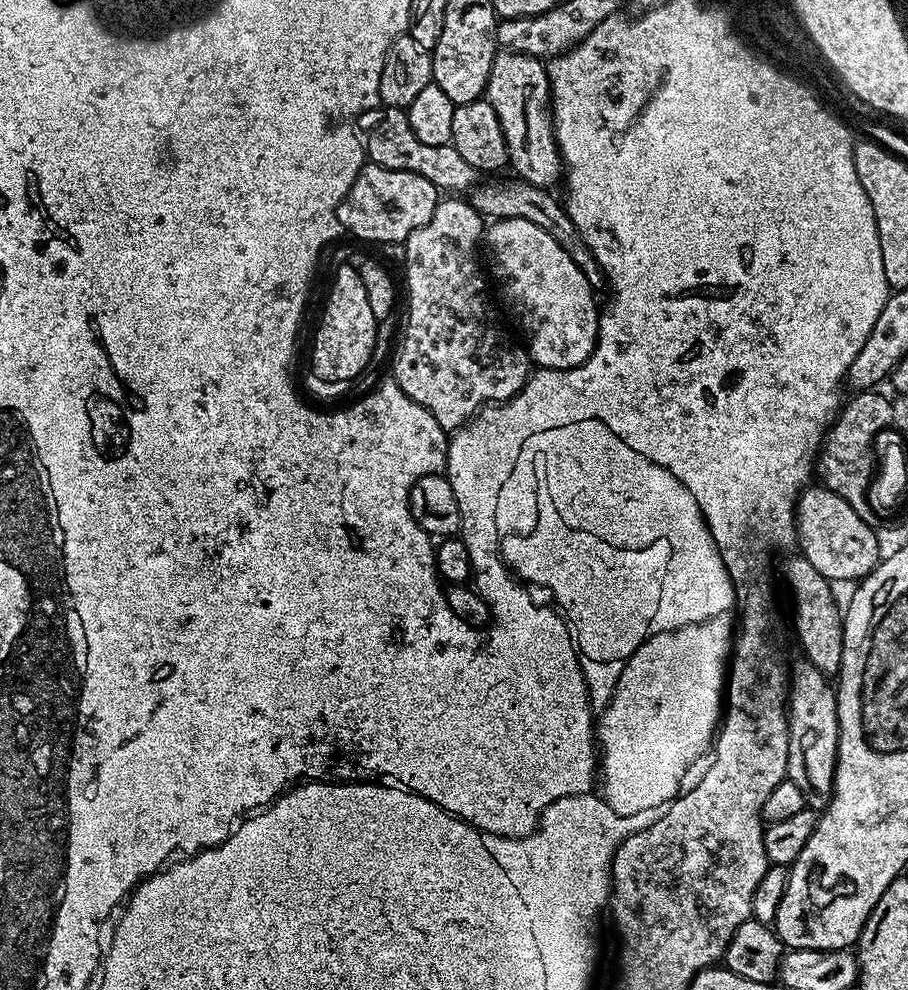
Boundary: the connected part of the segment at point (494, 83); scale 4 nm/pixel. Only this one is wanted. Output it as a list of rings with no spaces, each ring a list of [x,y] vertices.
[[[507,50],[497,51],[494,66],[490,66],[490,78],[486,82],[484,96],[494,106],[494,114],[498,114],[498,122],[502,122],[502,134],[506,138],[508,162],[519,179],[527,184],[539,188],[555,189],[562,180],[562,161],[560,148],[556,145],[556,126],[552,122],[550,107],[550,85],[548,82],[548,69],[545,61],[539,56],[527,56]]]

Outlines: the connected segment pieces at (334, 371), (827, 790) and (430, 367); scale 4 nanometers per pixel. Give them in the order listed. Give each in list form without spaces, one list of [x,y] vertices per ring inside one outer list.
[[[344,264],[332,276],[320,325],[312,336],[312,372],[328,384],[355,381],[369,371],[378,339],[376,319],[360,277],[359,267]]]
[[[797,659],[796,665],[790,668],[790,691],[788,694],[788,775],[804,792],[807,807],[813,810],[827,809],[832,800],[832,787],[836,777],[836,759],[838,758],[838,738],[840,727],[838,726],[838,706],[836,705],[836,688],[831,684],[829,677],[822,673],[808,660]]]
[[[440,198],[437,199],[434,206],[434,214],[430,218],[430,222],[426,222],[426,226],[418,226],[418,230],[411,232],[402,244],[402,249],[404,248],[404,280],[408,283],[408,321],[404,324],[404,337],[398,340],[398,347],[395,349],[394,359],[391,361],[393,364],[390,376],[391,379],[398,382],[398,386],[402,386],[402,390],[407,396],[414,398],[414,402],[418,402],[418,406],[430,410],[430,414],[434,414],[434,418],[438,418],[438,422],[445,430],[457,430],[463,427],[489,402],[503,402],[518,395],[534,368],[532,361],[528,358],[527,347],[521,346],[519,343],[516,345],[508,337],[508,332],[500,325],[500,320],[496,317],[496,308],[492,305],[491,298],[488,297],[488,284],[484,281],[483,274],[480,273],[479,262],[476,261],[476,243],[478,245],[481,243],[485,231],[485,217],[481,216],[478,210],[474,210],[474,206],[467,199]]]

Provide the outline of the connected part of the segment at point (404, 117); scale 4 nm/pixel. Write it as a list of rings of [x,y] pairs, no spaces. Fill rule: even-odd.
[[[385,107],[383,111],[368,140],[366,136],[366,156],[371,163],[386,166],[386,170],[406,170],[410,174],[422,174],[422,178],[429,180],[444,194],[464,194],[477,183],[476,168],[470,166],[470,162],[466,162],[466,158],[462,158],[458,150],[454,150],[452,143],[430,146],[418,139],[414,130],[410,130],[410,118],[405,109]]]

